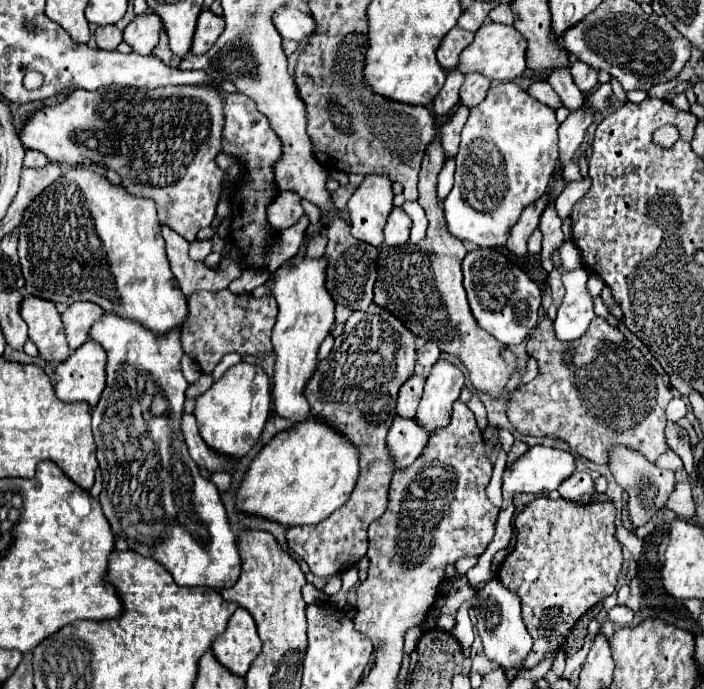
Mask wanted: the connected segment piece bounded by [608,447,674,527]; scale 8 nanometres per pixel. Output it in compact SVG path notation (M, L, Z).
M614 447L612 455L610 455L610 469L614 473L614 479L626 489L628 497L628 511L630 511L630 521L636 527L646 525L659 509L667 503L672 489L674 489L674 471L666 471L656 467L654 463L646 461L644 457L640 457L640 453L626 449L626 447Z

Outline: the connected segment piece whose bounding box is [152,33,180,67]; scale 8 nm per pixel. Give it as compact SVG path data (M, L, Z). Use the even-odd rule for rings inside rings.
M162 33L160 35L160 43L154 47L152 55L156 55L158 59L162 59L166 65L170 67L178 67L180 65L180 57L176 57L172 51L170 51L170 43L168 43L168 35Z

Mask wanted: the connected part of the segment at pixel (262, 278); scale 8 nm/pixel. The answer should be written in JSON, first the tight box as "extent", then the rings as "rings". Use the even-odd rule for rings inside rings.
{"extent":[228,269,270,293],"rings":[[[248,269],[248,271],[244,271],[244,277],[232,281],[232,285],[230,285],[228,289],[230,289],[232,293],[244,293],[244,291],[250,293],[254,287],[266,283],[268,277],[270,277],[268,271],[264,271],[264,273],[250,273],[250,269]]]}

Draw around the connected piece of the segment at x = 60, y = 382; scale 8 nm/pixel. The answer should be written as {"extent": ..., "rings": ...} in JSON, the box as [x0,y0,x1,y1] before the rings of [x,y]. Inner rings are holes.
{"extent":[56,341,106,407],"rings":[[[86,341],[56,367],[56,395],[62,401],[88,401],[96,407],[106,385],[106,357],[100,343]]]}

